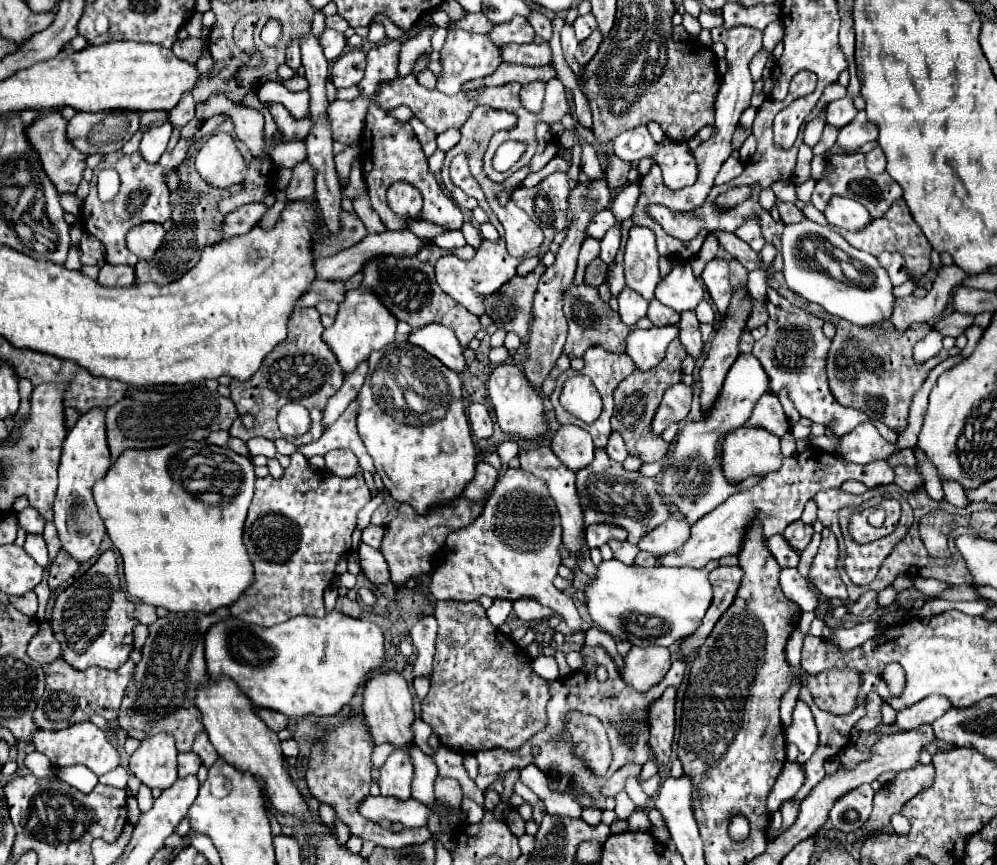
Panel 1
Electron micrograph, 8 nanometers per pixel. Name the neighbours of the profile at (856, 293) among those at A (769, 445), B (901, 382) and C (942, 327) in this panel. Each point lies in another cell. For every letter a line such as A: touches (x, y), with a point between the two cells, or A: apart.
A: apart
B: touches (822, 306)
C: apart

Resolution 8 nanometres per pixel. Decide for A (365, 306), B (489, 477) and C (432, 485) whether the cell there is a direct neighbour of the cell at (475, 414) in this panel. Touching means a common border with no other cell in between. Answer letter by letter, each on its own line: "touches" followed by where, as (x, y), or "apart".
A: apart
B: apart
C: touches (468, 419)

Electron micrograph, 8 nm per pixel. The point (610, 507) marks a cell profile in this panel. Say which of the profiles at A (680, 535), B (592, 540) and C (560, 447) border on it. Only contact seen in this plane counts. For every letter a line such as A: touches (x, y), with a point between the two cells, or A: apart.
A: touches (652, 529)
B: touches (611, 525)
C: touches (588, 463)

